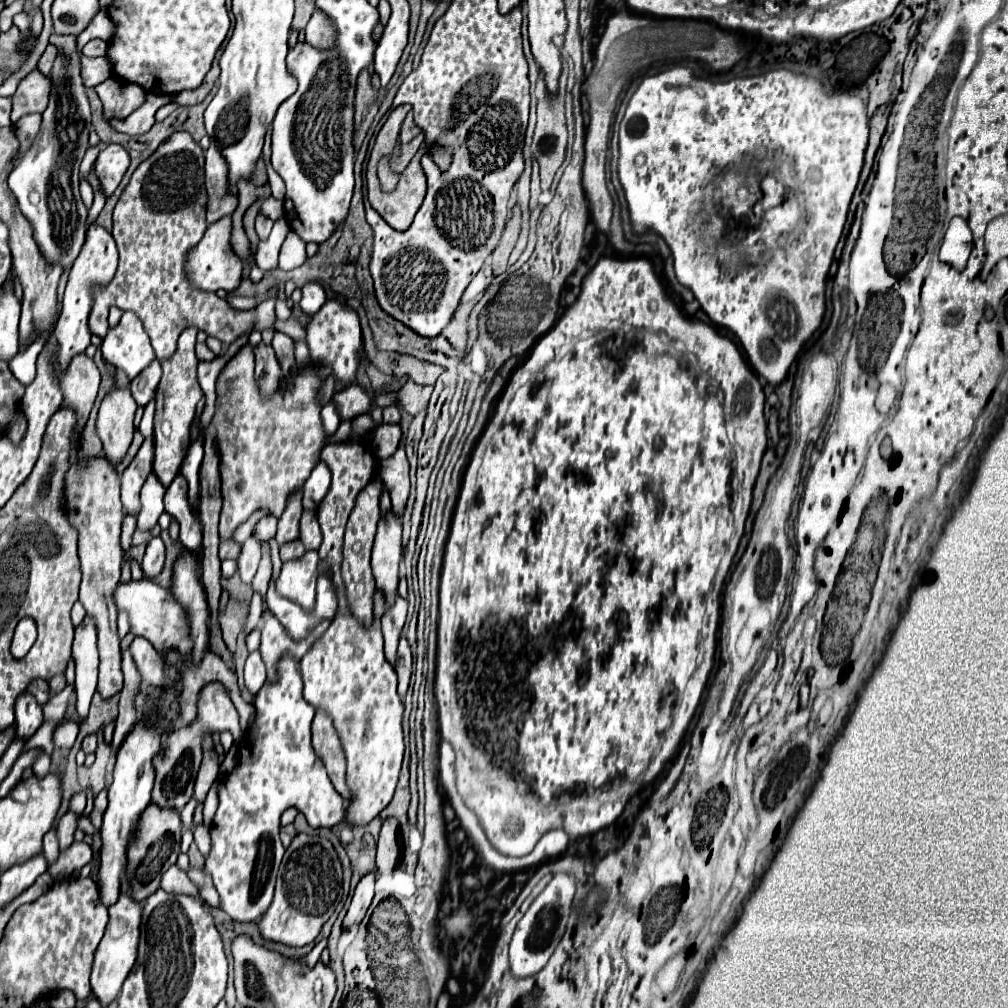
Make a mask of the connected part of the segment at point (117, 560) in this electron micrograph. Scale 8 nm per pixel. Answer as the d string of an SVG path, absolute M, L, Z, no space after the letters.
M75 448L71 456L71 470L67 472L65 496L67 496L69 520L79 530L79 558L83 570L79 602L85 606L87 614L95 618L99 632L97 646L101 664L99 664L97 692L105 700L109 700L111 696L123 690L121 639L117 634L117 606L113 600L113 592L119 584L123 562L123 550L119 546L119 534L123 522L123 510L119 500L119 476L105 458L93 458L85 464Z

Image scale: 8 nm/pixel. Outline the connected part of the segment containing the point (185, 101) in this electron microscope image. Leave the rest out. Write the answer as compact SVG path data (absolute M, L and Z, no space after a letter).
M215 60L213 66L211 66L211 70L209 70L209 74L207 74L207 78L203 80L203 86L199 86L199 90L187 90L187 92L177 94L177 96L175 96L175 102L181 104L181 106L191 106L191 104L201 102L201 100L211 92L213 82L217 80L217 74L219 74L219 64L217 64L217 60Z

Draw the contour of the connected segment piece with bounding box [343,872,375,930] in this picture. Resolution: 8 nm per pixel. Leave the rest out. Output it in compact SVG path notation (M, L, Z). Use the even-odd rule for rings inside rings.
M375 872L365 874L365 876L361 878L361 882L357 884L355 896L353 896L351 906L349 906L349 912L347 912L345 920L343 920L343 928L345 928L345 930L347 930L351 924L363 920L367 908L371 906L373 894L375 894L375 892L373 892L373 886L375 886Z

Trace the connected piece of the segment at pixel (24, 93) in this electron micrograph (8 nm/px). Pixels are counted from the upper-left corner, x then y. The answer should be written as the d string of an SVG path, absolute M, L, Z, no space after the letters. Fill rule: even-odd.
M33 70L17 88L13 94L13 110L11 110L11 124L15 124L19 118L43 112L49 102L51 92L51 80L43 76L39 70Z

